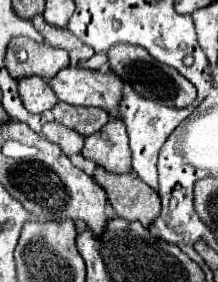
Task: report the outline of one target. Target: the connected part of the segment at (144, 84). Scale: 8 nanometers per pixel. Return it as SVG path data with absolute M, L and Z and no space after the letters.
M129 44L113 46L109 50L109 66L125 84L133 86L135 92L139 92L143 98L149 98L173 108L187 108L197 98L197 88L187 78L183 78L175 68L169 68L167 64L153 60L151 54L145 52L141 46L129 46Z

